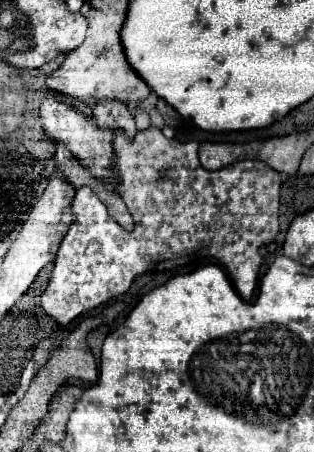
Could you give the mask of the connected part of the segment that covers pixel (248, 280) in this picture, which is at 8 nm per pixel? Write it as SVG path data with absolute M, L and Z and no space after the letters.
M151 126L145 132L137 132L133 142L129 142L129 138L121 138L121 134L115 134L115 142L113 142L113 150L117 156L115 170L121 174L119 180L121 198L125 200L135 220L135 230L133 232L123 230L107 214L105 204L89 188L77 190L73 200L73 212L77 222L73 222L73 226L69 228L69 232L65 234L59 246L55 268L41 296L43 310L57 324L67 326L71 320L107 302L109 298L117 294L125 294L131 282L139 274L155 270L161 262L167 262L167 268L175 268L203 256L217 258L223 264L223 268L229 272L229 278L240 296L246 301L252 299L257 287L257 274L263 262L259 248L271 244L279 232L277 212L279 212L281 178L273 168L269 168L259 160L245 160L209 172L201 168L197 158L197 148L199 148L197 142L167 140L163 132L155 126Z

